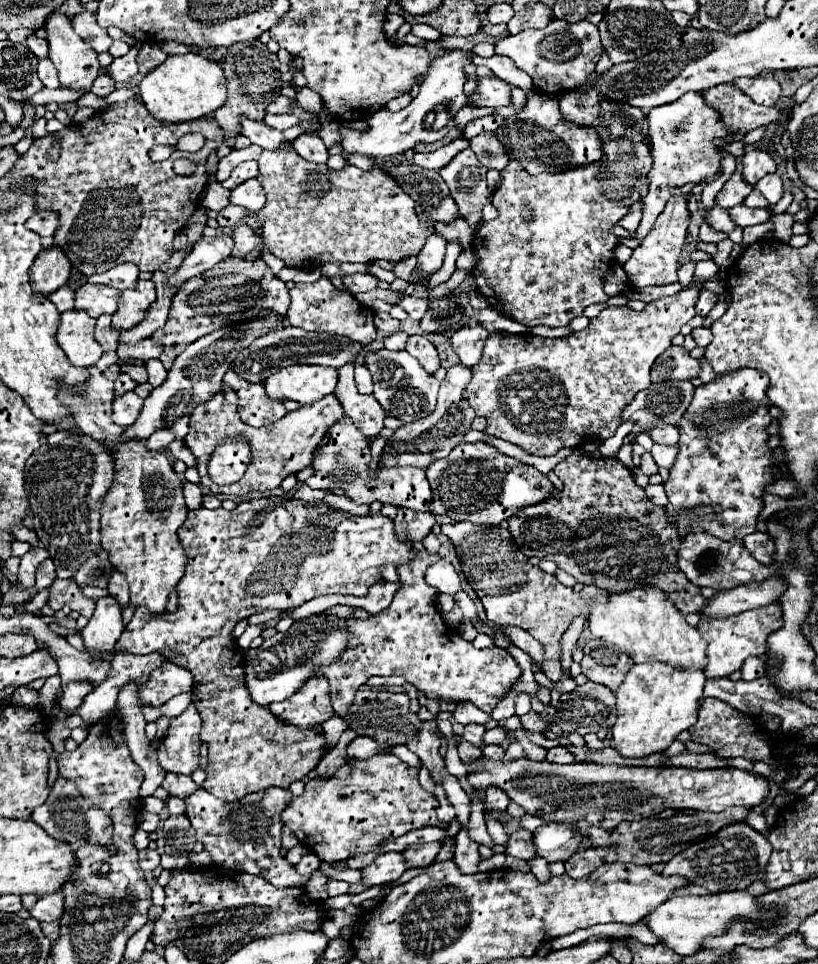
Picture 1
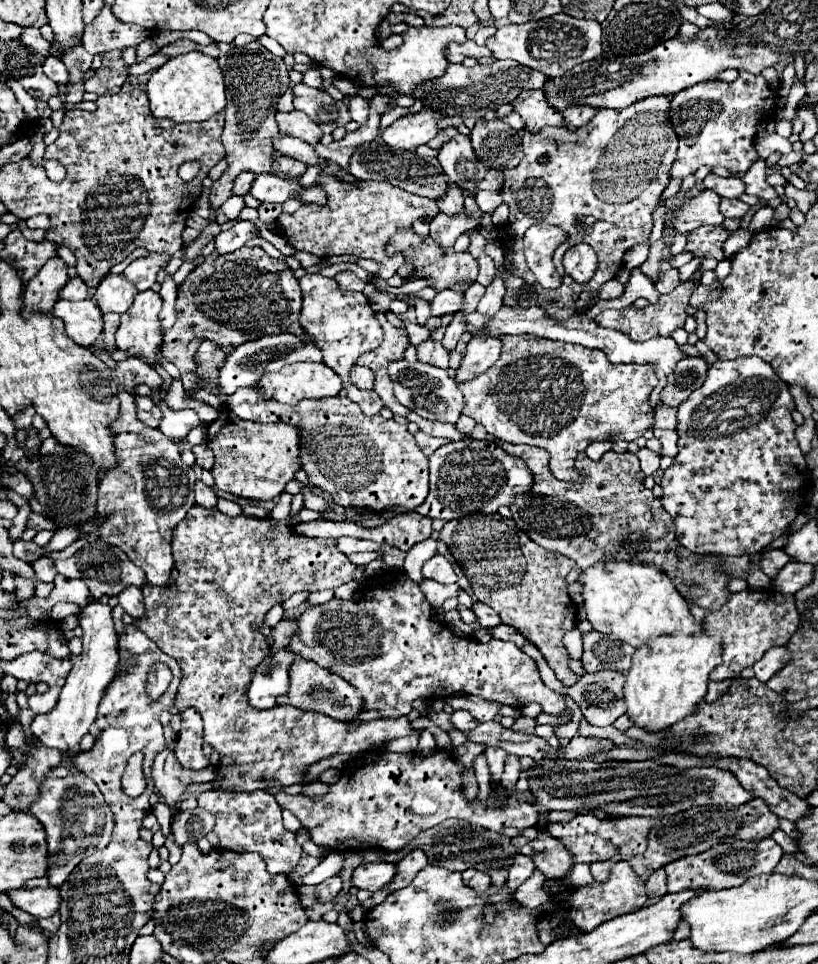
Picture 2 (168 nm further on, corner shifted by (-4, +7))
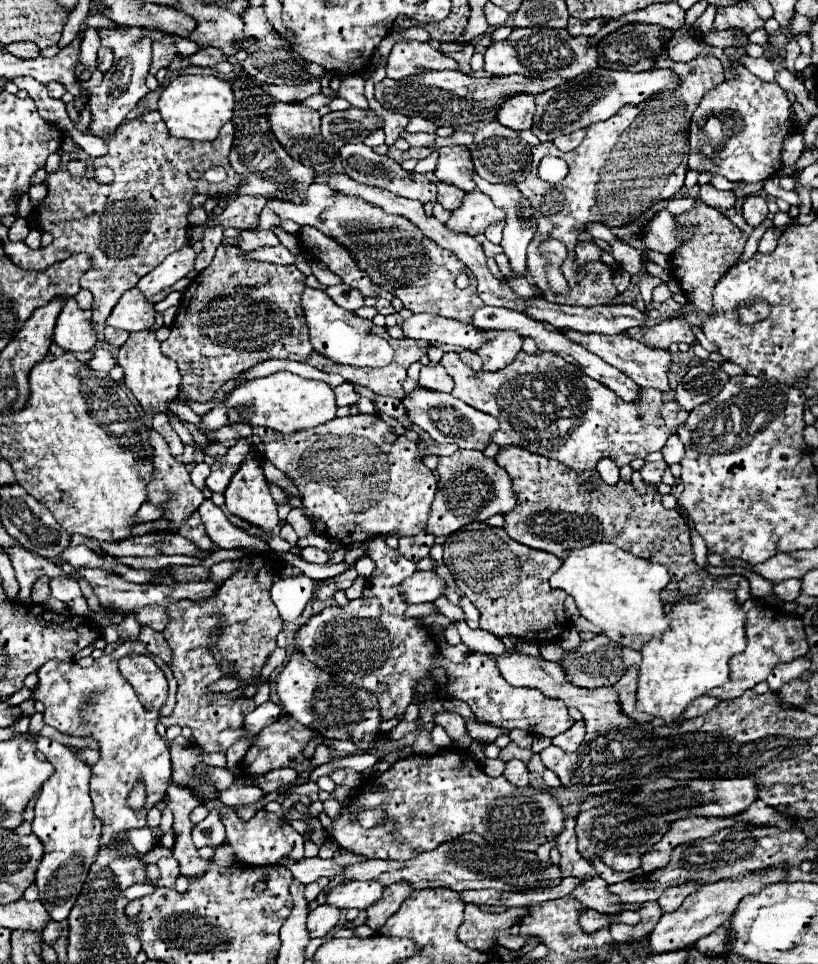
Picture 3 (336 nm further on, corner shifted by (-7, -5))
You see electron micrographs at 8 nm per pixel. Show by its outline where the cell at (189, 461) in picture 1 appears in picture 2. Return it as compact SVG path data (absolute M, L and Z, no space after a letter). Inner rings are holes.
M205 444L201 446L193 446L193 454L197 456L197 464L203 468L203 470L211 470L213 464L215 464L215 456L213 456L213 450Z

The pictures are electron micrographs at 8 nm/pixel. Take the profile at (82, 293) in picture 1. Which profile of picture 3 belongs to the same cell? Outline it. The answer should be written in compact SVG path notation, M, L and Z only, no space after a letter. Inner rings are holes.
M132 288L124 292L116 308L112 308L106 324L126 332L148 330L154 324L154 306L140 294L138 288Z

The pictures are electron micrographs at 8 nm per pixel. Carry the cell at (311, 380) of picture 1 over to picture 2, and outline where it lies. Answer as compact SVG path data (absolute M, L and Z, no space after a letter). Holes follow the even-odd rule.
M295 362L295 364L283 366L277 372L265 372L253 388L259 388L265 398L295 406L303 398L321 400L321 398L337 396L343 386L341 386L341 378L327 364L323 364L323 362Z

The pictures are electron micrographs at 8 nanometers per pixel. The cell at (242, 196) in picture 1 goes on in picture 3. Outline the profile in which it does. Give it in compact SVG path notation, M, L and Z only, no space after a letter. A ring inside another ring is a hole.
M310 184L302 196L302 202L290 200L266 200L266 208L280 218L294 220L296 224L308 224L320 228L324 234L336 238L346 246L360 268L368 276L396 298L404 302L404 308L412 312L430 312L460 322L470 322L476 308L484 306L476 290L476 278L464 262L450 250L444 250L434 240L426 238L410 220L404 216L392 216L380 208L366 204L362 198L344 196L324 184ZM460 272L470 276L470 286L460 290L454 280Z

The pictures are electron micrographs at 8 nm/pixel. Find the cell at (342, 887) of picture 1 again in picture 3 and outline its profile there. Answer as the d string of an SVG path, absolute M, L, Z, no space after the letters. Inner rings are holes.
M322 904L308 914L308 932L312 938L326 936L336 922L340 920L340 910L332 908L332 904Z

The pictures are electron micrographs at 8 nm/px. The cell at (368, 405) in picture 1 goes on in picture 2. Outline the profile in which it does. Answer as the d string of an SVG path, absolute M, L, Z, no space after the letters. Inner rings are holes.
M305 274L301 280L303 290L303 310L301 310L301 326L305 334L323 350L323 362L333 368L343 378L343 388L347 390L347 398L361 406L365 414L377 414L383 408L377 392L365 392L349 384L349 370L355 366L357 358L369 350L379 348L383 340L383 328L375 318L375 312L369 306L369 300L361 292L345 292L337 286L333 278L325 278L321 274Z

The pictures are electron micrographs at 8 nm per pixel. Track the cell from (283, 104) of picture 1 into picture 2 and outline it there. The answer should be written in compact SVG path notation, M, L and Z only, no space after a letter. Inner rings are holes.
M303 82L293 86L295 90L295 108L305 112L317 124L339 124L345 126L351 122L349 108L345 100L333 100L325 90L309 88Z

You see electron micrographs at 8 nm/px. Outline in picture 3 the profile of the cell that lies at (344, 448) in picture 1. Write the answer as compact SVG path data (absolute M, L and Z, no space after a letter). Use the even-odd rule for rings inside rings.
M380 416L336 418L336 434L328 432L326 426L294 432L292 436L252 426L252 434L262 438L264 458L294 480L304 508L324 522L328 538L350 546L386 532L414 536L424 528L436 492L436 478L418 458L416 442L404 436L394 436L392 442L384 440L390 426Z

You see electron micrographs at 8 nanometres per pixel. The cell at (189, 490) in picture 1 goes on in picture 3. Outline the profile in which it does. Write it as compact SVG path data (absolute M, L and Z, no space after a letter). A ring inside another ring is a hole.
M206 498L200 508L198 508L200 516L202 516L202 522L206 526L206 532L208 536L212 538L212 542L218 546L218 548L244 548L244 550L266 550L268 544L262 542L260 538L254 538L250 536L246 530L234 526L226 514L222 512L220 506L216 506L210 498Z

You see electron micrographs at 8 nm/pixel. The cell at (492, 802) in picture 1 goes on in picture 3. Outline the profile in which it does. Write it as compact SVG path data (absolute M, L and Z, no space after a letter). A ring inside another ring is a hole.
M508 760L504 776L516 786L528 786L528 770L522 760Z

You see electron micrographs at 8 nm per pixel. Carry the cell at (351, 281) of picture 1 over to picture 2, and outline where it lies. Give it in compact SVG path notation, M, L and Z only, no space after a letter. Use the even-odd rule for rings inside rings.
M339 272L335 274L335 282L339 284L341 290L355 290L355 292L361 292L365 288L365 282L359 280L353 272Z

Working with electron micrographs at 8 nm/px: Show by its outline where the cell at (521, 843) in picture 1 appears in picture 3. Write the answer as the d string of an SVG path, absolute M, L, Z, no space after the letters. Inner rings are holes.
M598 876L596 878L584 878L574 890L572 890L572 898L580 900L584 906L588 908L594 908L598 912L606 912L606 914L616 914L620 912L618 904L620 904L620 898L610 894L606 890L606 882L600 880Z

